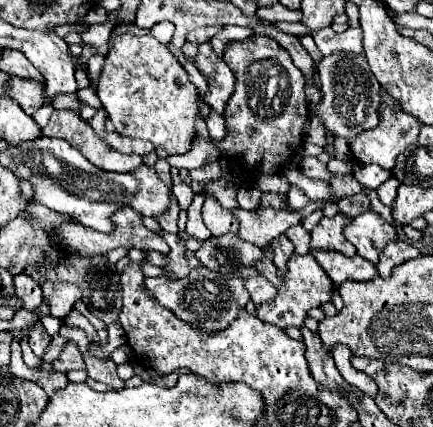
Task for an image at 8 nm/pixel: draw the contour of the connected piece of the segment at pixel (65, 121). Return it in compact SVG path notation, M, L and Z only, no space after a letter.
M53 110L45 134L67 140L91 164L103 170L133 172L139 168L139 164L143 164L142 157L137 154L121 154L117 150L111 150L103 140L99 140L91 124L83 120L75 110Z

